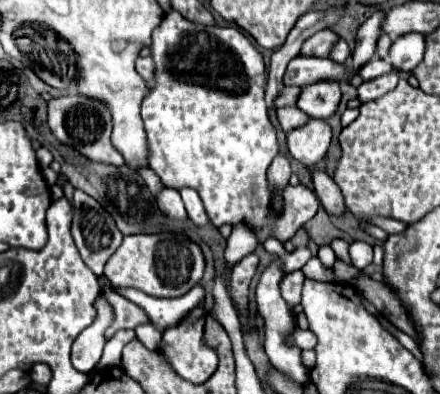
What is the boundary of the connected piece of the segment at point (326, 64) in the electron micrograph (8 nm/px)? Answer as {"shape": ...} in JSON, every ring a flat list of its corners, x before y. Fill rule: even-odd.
{"shape":[[298,55,288,63,282,81,284,81,284,85,304,87,304,85,310,85,310,83,318,83,322,79,336,79,338,81,344,75,354,77,354,73,348,67,338,65,338,63,330,61,328,57,320,59,320,57]]}

